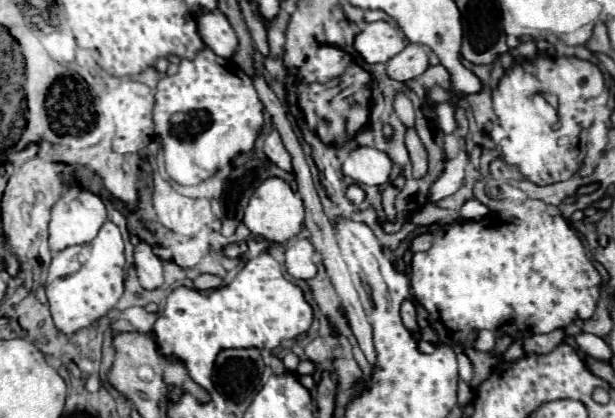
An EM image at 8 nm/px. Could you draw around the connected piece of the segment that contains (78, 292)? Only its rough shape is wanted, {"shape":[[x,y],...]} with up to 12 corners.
{"shape":[[123,238],[53,256],[45,290],[61,334],[87,328],[123,294]]}

